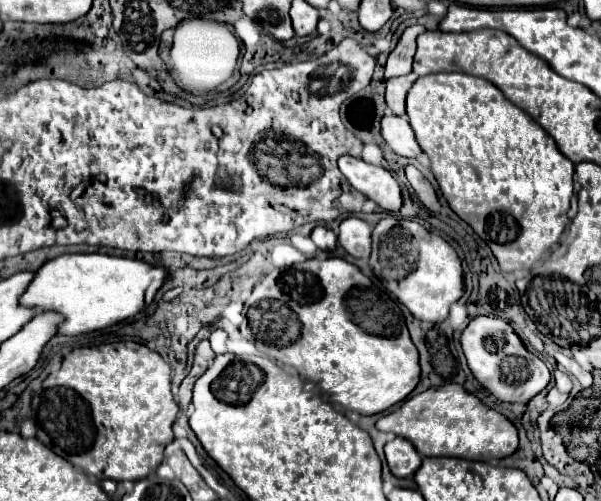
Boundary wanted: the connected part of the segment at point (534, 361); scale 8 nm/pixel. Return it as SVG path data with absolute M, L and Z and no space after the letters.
M475 317L461 335L461 347L475 379L501 401L527 403L543 391L551 379L545 363L535 353L525 349L513 327L503 319Z

